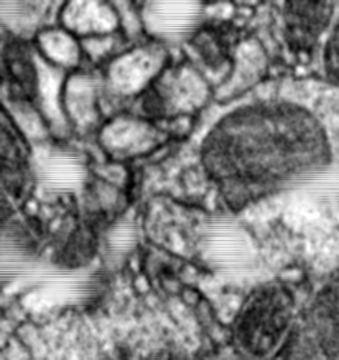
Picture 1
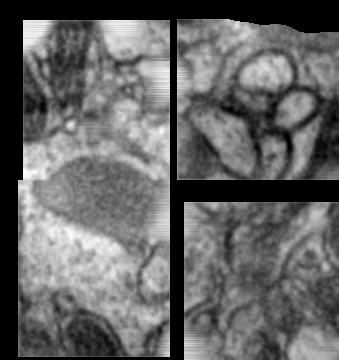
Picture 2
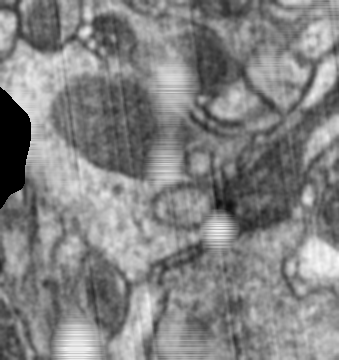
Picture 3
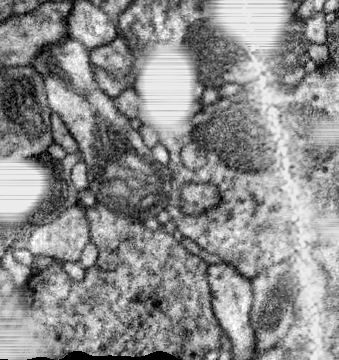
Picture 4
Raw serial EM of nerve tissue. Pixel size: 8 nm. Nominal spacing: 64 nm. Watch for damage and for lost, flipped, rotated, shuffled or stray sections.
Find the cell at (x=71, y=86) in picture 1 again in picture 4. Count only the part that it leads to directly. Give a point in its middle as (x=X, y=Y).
(x=114, y=57)

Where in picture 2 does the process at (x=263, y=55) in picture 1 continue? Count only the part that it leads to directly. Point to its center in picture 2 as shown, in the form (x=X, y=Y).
(x=122, y=111)

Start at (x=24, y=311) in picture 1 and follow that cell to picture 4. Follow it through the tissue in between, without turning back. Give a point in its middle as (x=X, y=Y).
(x=63, y=240)

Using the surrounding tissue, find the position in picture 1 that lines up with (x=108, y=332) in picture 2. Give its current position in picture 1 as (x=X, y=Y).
(x=251, y=299)

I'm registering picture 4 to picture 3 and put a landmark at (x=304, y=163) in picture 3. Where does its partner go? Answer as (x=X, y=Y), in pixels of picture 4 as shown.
(x=86, y=145)

